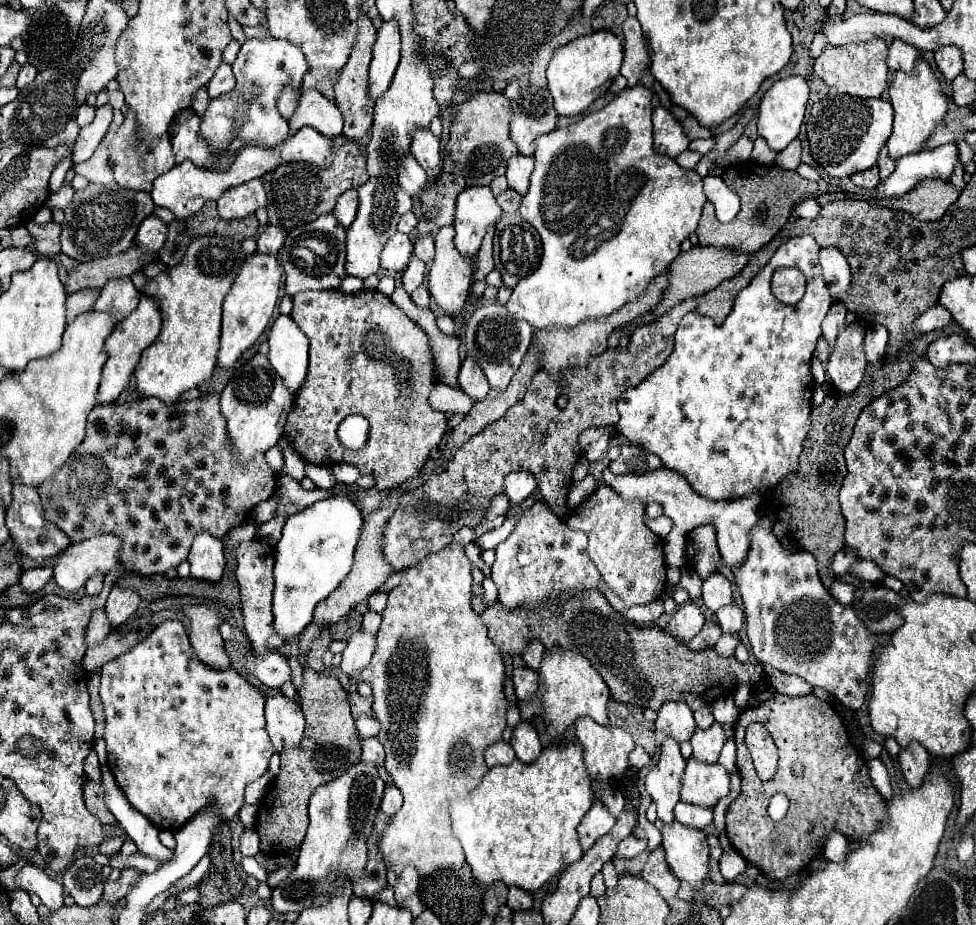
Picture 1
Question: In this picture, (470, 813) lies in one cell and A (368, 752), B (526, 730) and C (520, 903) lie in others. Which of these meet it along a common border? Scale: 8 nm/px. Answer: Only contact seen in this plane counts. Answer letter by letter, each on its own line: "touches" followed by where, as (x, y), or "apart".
A: apart
B: touches (530, 762)
C: touches (521, 888)

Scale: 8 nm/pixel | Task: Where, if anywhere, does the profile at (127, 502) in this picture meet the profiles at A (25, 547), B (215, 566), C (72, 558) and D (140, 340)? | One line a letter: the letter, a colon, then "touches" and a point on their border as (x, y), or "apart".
A: touches (48, 519)
B: touches (195, 536)
C: touches (104, 534)
D: touches (106, 404)

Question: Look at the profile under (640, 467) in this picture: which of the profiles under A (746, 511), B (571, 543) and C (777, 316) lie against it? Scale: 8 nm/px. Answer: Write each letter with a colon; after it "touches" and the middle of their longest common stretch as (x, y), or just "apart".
A: touches (633, 474)
B: apart
C: touches (648, 452)

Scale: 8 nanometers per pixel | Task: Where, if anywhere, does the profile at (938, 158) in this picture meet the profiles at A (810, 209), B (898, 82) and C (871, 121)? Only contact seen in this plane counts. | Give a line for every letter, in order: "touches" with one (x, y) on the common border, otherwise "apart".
A: apart
B: touches (908, 154)
C: apart

